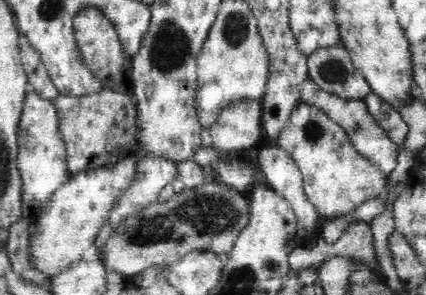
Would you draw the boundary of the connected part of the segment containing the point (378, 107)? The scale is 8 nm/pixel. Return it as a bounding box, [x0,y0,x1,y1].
[363,92,409,149]

